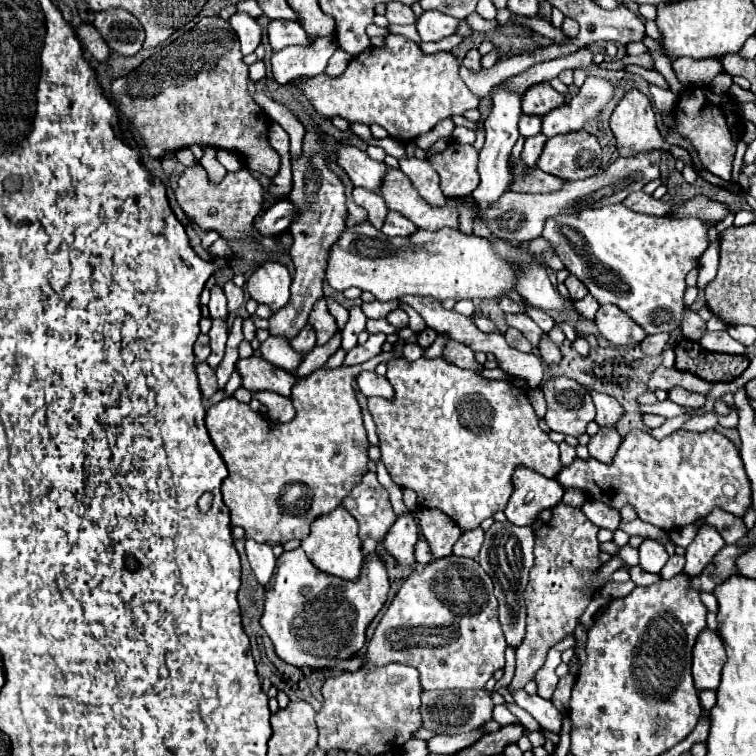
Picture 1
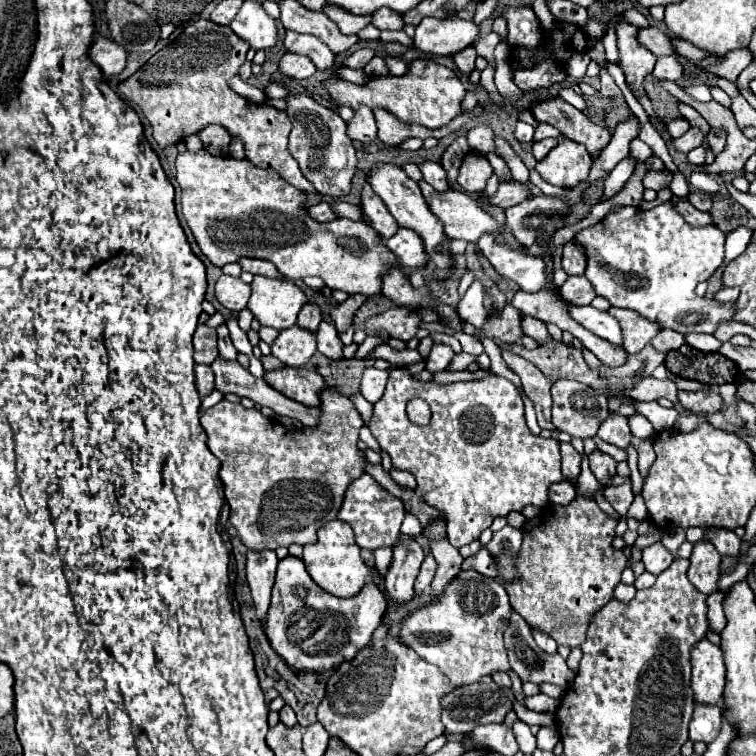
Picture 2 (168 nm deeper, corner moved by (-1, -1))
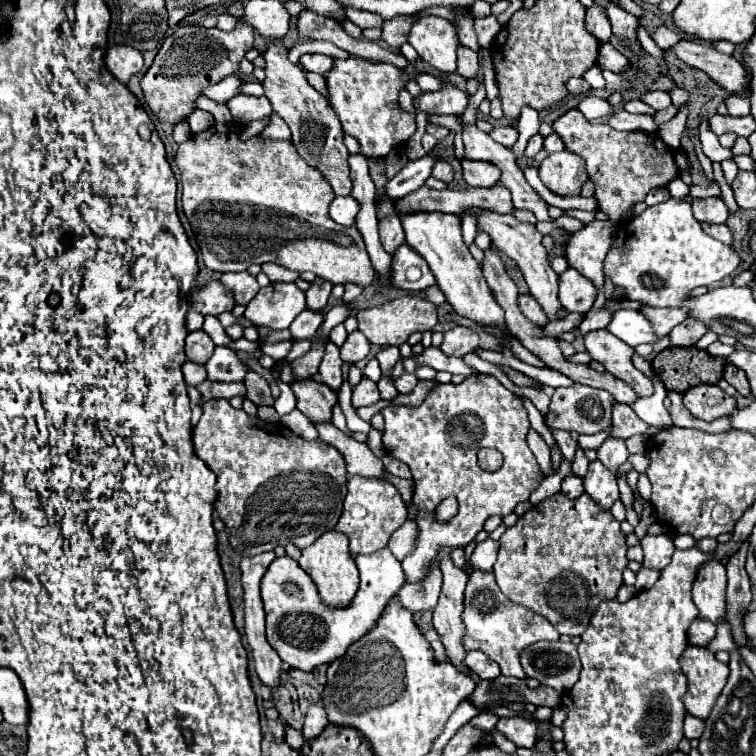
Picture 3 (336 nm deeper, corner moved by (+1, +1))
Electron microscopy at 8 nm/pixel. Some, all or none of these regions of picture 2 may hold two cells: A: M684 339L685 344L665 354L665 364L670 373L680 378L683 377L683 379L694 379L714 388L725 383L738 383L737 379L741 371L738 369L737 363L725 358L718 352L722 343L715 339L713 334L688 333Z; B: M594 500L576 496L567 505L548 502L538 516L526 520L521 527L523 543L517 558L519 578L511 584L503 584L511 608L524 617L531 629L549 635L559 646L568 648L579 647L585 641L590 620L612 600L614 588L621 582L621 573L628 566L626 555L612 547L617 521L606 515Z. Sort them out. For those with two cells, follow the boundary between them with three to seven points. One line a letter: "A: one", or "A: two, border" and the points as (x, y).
A: two, border (685, 344), (687, 343), (703, 352), (717, 352)
B: one

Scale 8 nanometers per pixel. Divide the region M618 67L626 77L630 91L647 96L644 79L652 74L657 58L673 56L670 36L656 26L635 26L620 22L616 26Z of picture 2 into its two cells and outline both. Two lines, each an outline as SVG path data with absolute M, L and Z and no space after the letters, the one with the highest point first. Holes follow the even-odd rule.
M620 22L616 26L617 65L622 69L630 91L635 95L647 96L643 82L648 74L652 74L657 58L636 40L638 28L627 22Z
M639 26L636 40L640 42L641 47L648 49L648 52L656 55L656 58L675 55L670 36L668 37L661 31L661 28L656 26Z

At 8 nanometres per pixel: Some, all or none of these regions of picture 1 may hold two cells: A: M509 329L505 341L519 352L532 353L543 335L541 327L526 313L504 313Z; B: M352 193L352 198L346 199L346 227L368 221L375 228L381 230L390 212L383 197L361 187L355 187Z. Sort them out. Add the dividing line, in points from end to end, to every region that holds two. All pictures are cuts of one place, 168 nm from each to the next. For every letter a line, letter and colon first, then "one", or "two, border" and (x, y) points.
A: two, border (509, 327), (514, 327), (534, 348)
B: two, border (351, 199), (366, 212), (367, 220)

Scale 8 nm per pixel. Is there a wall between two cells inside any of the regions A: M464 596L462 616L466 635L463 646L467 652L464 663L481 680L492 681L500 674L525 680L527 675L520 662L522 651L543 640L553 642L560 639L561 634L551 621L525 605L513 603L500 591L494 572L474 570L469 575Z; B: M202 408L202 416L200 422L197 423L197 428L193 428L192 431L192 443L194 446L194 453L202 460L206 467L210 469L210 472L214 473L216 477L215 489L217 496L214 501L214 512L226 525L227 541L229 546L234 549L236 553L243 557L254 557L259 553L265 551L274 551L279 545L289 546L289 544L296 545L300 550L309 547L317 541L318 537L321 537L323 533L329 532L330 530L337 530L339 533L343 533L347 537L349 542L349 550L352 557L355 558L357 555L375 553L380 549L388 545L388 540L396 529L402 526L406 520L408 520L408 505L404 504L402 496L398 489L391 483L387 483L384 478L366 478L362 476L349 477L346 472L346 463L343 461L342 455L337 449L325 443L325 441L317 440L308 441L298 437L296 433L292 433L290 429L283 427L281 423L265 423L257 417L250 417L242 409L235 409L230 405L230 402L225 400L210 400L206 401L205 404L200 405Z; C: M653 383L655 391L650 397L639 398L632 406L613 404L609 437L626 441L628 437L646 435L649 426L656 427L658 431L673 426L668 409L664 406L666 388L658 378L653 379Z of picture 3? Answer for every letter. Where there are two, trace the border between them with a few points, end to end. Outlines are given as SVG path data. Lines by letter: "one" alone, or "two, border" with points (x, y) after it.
A: two, border (467, 652), (471, 649), (483, 652), (499, 666), (501, 673)
B: two, border (349, 477), (346, 481), (346, 494), (343, 498), (342, 510), (335, 524), (335, 529)
C: two, border (632, 406), (631, 408), (649, 425)

